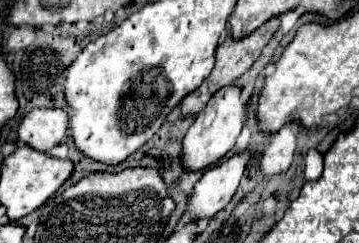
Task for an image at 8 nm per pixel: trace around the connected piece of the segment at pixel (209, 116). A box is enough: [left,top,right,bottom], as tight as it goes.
[181,84,249,170]

